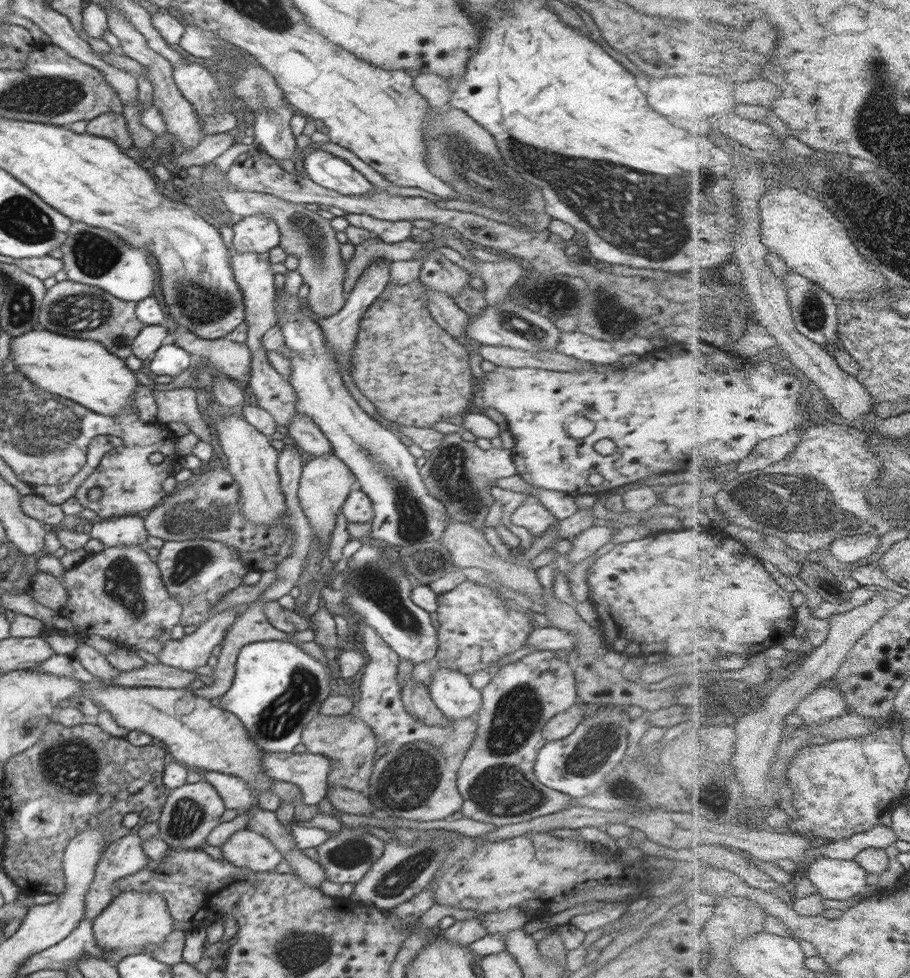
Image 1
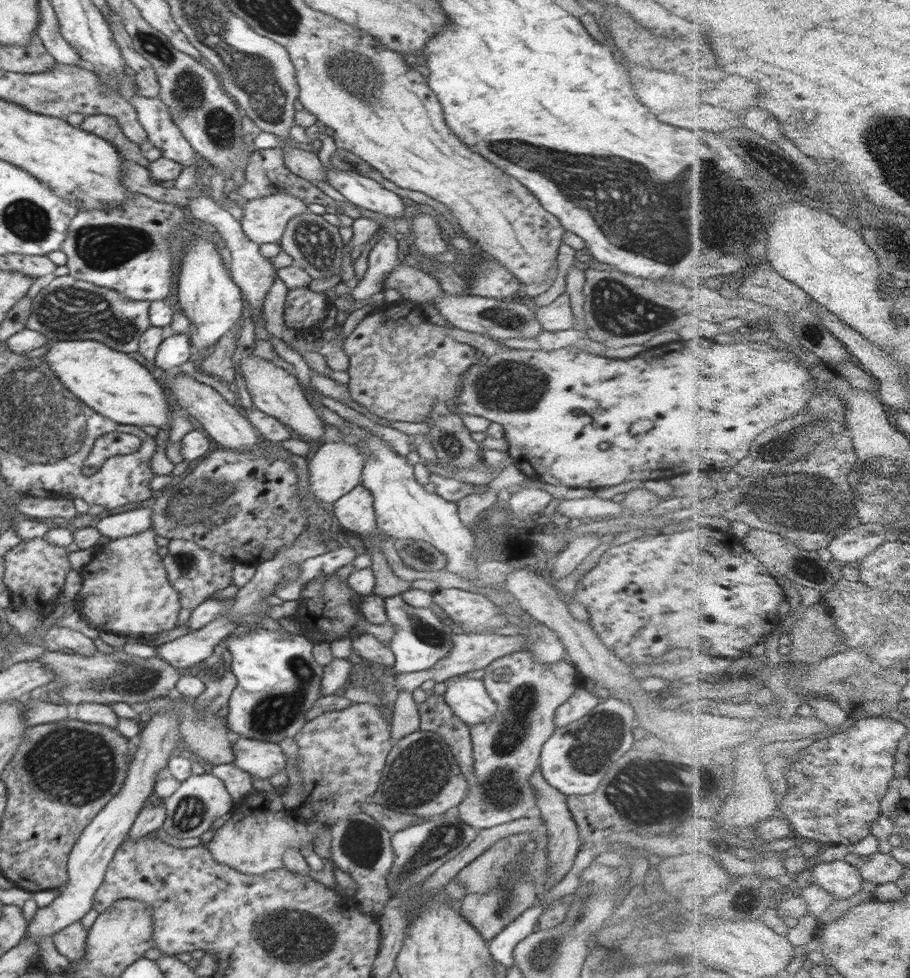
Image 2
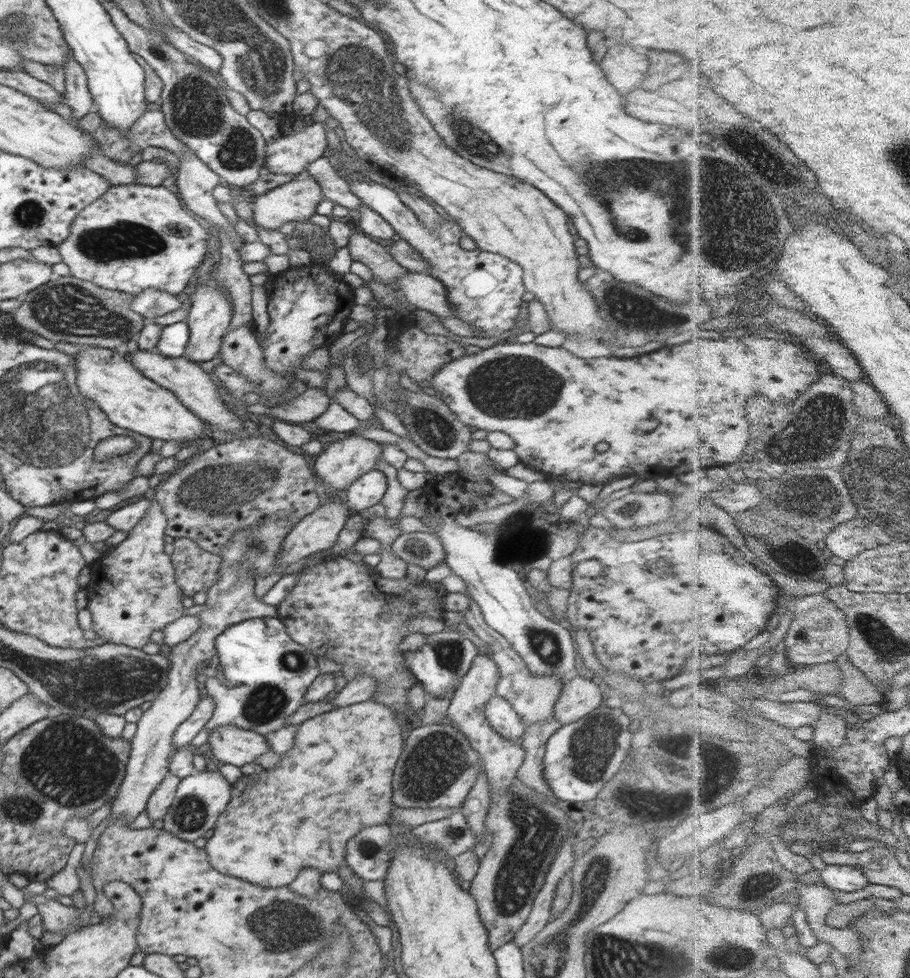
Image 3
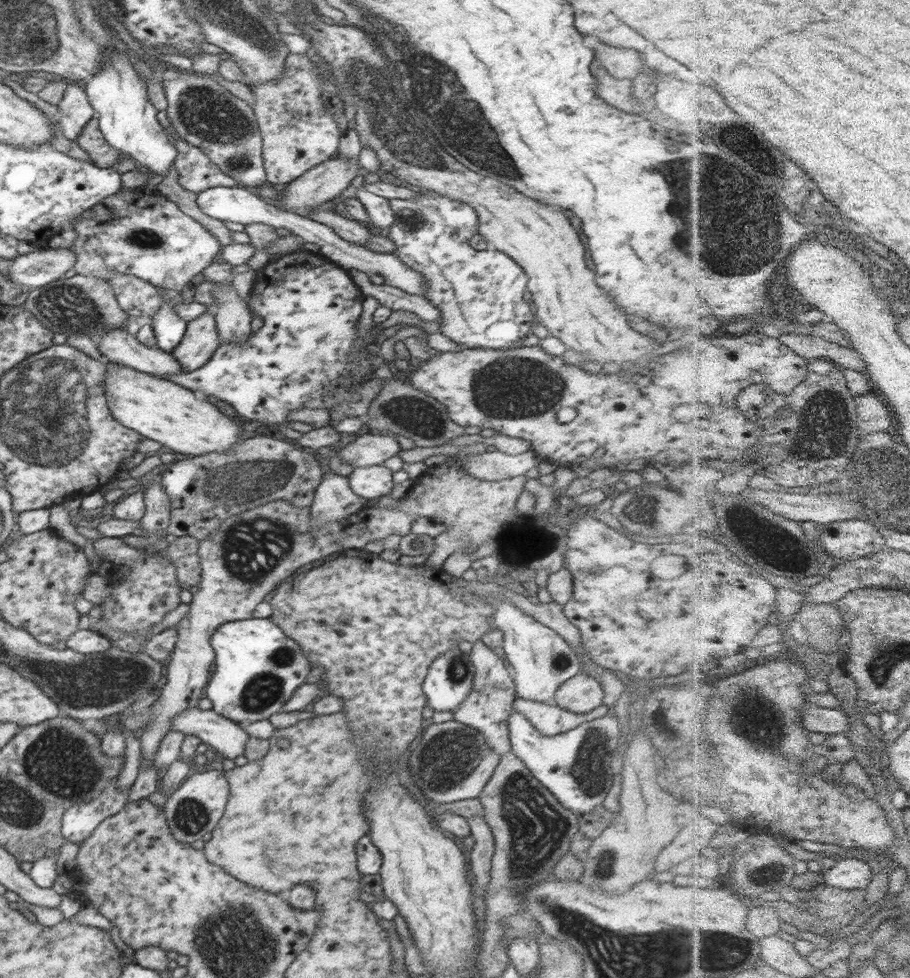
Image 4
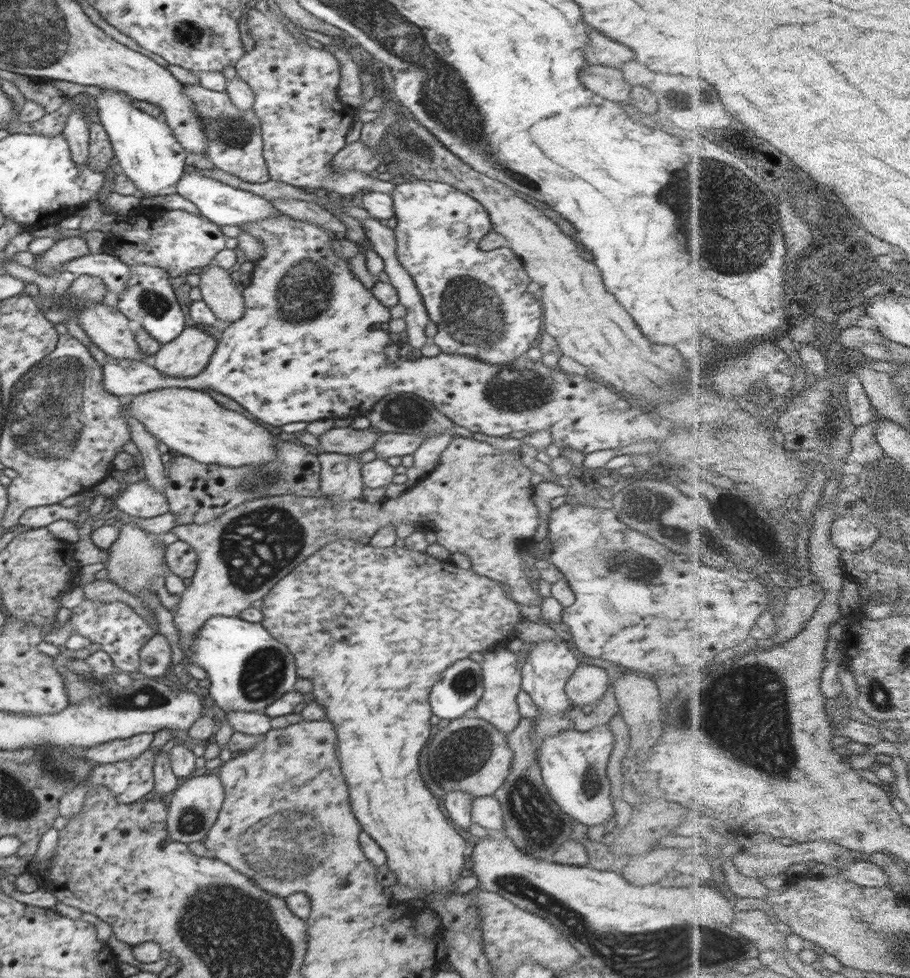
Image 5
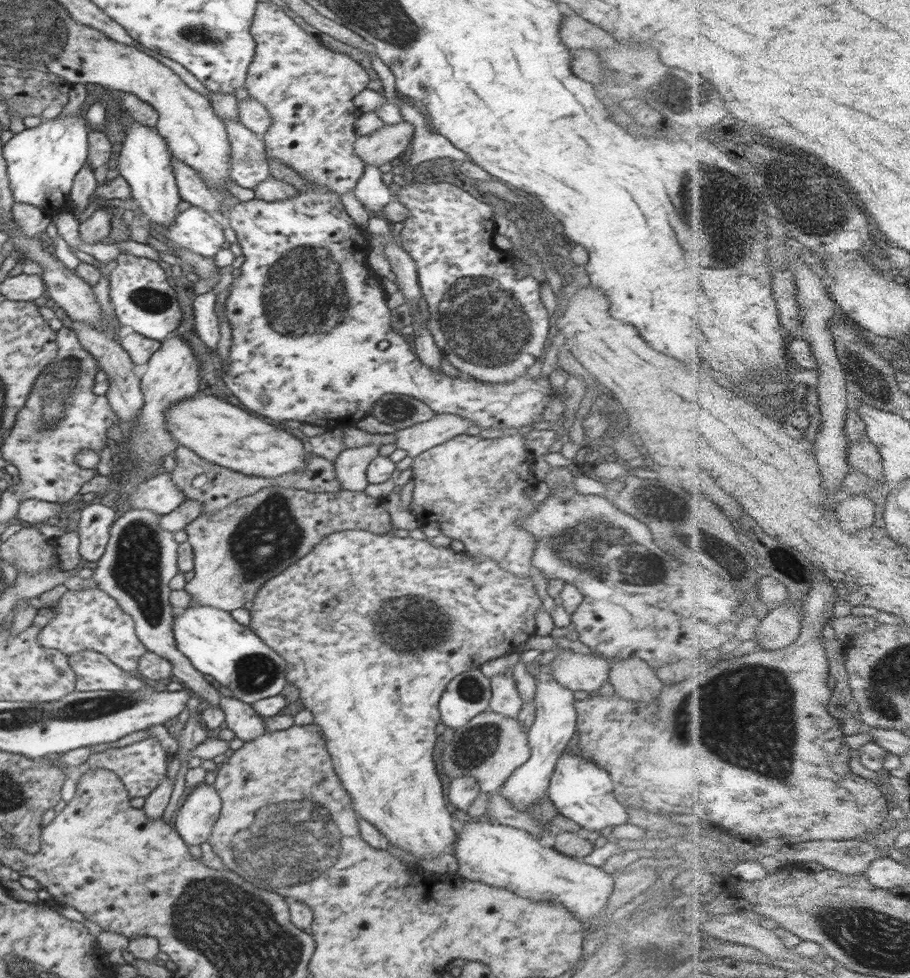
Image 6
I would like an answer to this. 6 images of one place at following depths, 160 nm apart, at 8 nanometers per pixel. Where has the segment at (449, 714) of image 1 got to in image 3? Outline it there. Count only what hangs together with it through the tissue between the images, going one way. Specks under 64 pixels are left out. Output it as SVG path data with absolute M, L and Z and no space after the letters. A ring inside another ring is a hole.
M494 695L485 704L483 713L488 724L496 732L499 732L502 736L510 740L522 742L522 736L526 728L508 701L500 698L498 695Z

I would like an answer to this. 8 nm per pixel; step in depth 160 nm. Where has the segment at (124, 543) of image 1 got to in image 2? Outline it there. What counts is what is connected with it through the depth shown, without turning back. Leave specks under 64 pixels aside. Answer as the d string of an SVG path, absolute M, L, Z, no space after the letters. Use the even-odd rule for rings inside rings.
M139 507L101 519L96 526L100 535L120 539L138 535L151 528L152 509Z

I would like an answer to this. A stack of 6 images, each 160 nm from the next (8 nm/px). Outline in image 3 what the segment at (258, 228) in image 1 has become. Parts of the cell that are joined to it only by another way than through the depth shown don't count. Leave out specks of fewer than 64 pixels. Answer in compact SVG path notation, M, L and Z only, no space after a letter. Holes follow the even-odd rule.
M308 174L258 195L253 200L253 224L266 230L278 230L286 222L306 221L321 200L320 185Z

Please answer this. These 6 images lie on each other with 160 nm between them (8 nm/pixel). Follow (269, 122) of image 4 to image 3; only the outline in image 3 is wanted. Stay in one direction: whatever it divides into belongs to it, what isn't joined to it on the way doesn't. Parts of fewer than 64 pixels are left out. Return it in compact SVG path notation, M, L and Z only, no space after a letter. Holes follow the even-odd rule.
M286 116L281 120L284 126L284 134L276 140L267 142L266 156L264 164L271 170L272 174L292 174L294 176L304 175L309 164L322 157L324 151L328 149L328 140L326 139L326 124L314 123L306 129L300 130L296 133L290 131L291 119L296 116Z

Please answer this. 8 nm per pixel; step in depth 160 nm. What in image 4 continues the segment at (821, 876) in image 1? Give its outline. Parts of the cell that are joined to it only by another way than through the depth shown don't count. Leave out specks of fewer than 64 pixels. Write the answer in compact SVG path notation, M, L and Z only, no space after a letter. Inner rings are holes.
M858 858L844 859L824 872L826 883L845 889L867 889L874 880L874 870Z

